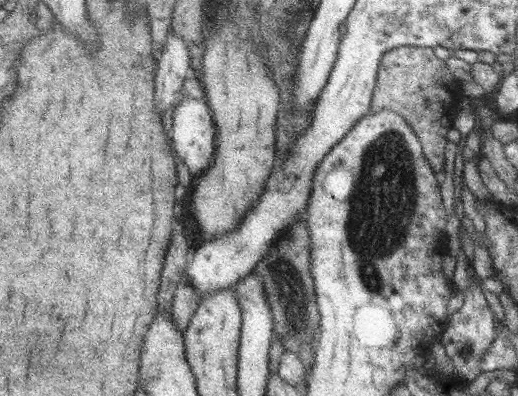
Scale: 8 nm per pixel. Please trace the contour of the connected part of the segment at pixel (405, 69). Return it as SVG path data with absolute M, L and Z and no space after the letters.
M397 47L382 54L370 110L390 110L401 116L421 144L425 161L435 175L444 171L446 132L458 113L459 99L463 96L460 82L447 65L434 55L433 49L423 47Z

